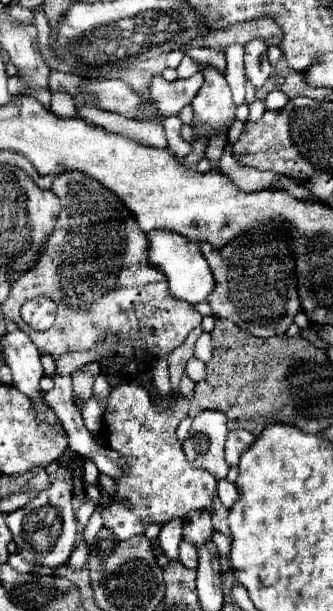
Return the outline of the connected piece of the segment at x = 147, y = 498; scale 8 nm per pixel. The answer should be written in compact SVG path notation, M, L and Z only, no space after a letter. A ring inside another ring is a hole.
M135 380L123 381L113 388L103 417L103 429L107 433L109 449L117 451L125 459L121 475L113 479L117 489L113 501L123 501L123 515L127 517L103 517L103 521L117 539L127 541L133 535L143 535L147 525L153 523L163 525L171 519L185 519L195 509L213 511L217 481L207 471L195 469L185 461L181 441L175 435L175 429L187 411L187 397L179 395L175 405L161 407Z

